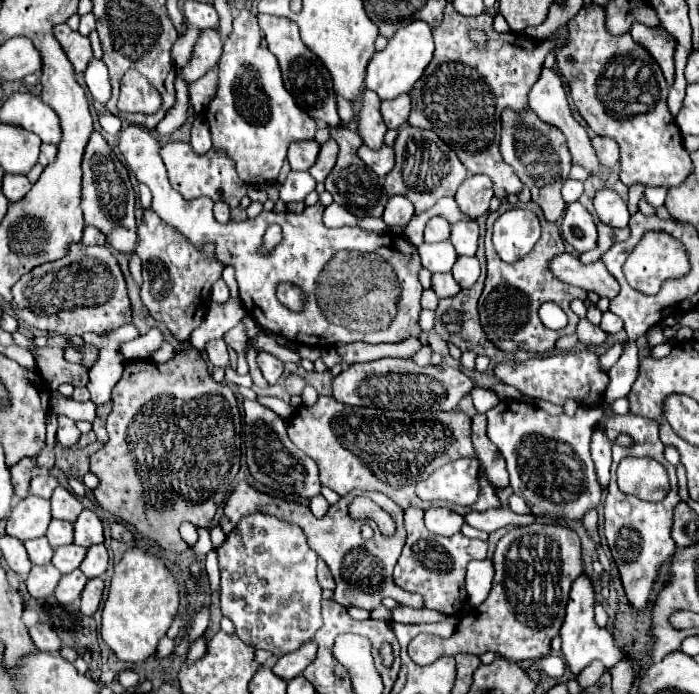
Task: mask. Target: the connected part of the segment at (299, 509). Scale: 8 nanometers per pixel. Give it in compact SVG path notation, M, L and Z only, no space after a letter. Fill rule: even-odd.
M239 482L239 486L235 486L233 494L229 496L227 500L227 506L225 506L225 514L221 518L221 528L225 534L229 534L237 522L241 518L245 518L247 514L255 514L255 512L261 512L261 514L269 514L269 516L275 516L279 520L285 520L289 524L297 524L305 536L307 536L307 542L309 546L317 552L319 558L325 560L325 564L329 566L329 570L333 572L333 578L337 582L337 588L335 588L335 600L339 604L343 604L345 608L347 606L357 606L357 608L365 608L365 610L373 610L377 604L381 604L381 600L385 596L391 596L393 600L397 600L399 604L403 606L411 606L411 608L421 608L423 606L423 596L421 594L409 594L401 588L397 588L393 584L393 568L397 564L397 558L403 550L403 544L405 544L405 528L403 528L403 510L391 500L387 498L385 494L381 492L365 492L365 490L351 490L347 496L343 496L337 504L329 506L329 512L325 518L315 518L311 514L311 510L307 506L301 506L301 504L295 504L295 502L285 502L285 500L279 500L279 498L273 498L273 496L267 496L267 494L261 494L257 490L253 490L247 482ZM355 496L365 496L365 498L371 498L373 502L377 502L385 512L389 512L395 520L395 534L393 536L383 536L377 528L377 524L373 520L355 520L351 518L349 514L349 504L353 502ZM361 524L371 524L373 530L375 530L375 536L371 540L363 540L359 536L359 526Z

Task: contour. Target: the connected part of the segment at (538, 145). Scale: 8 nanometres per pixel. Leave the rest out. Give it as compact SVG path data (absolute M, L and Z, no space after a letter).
M503 110L501 156L515 168L521 182L531 190L533 202L541 204L545 218L555 222L565 210L561 186L569 178L571 170L571 154L565 146L565 136L557 128L545 126L545 122L541 122L531 110L527 110L525 114L513 114L513 110Z

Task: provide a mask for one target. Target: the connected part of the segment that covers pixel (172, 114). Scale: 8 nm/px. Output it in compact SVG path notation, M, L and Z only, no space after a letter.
M179 72L175 79L175 88L177 88L177 104L169 110L169 114L155 128L157 134L163 138L169 138L187 120L187 102L189 102L187 88L189 88L189 84L185 82Z

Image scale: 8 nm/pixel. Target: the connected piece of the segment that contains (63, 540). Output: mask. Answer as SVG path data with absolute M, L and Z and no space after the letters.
M53 518L49 524L49 530L47 530L47 540L49 540L51 548L71 544L73 542L73 524Z

